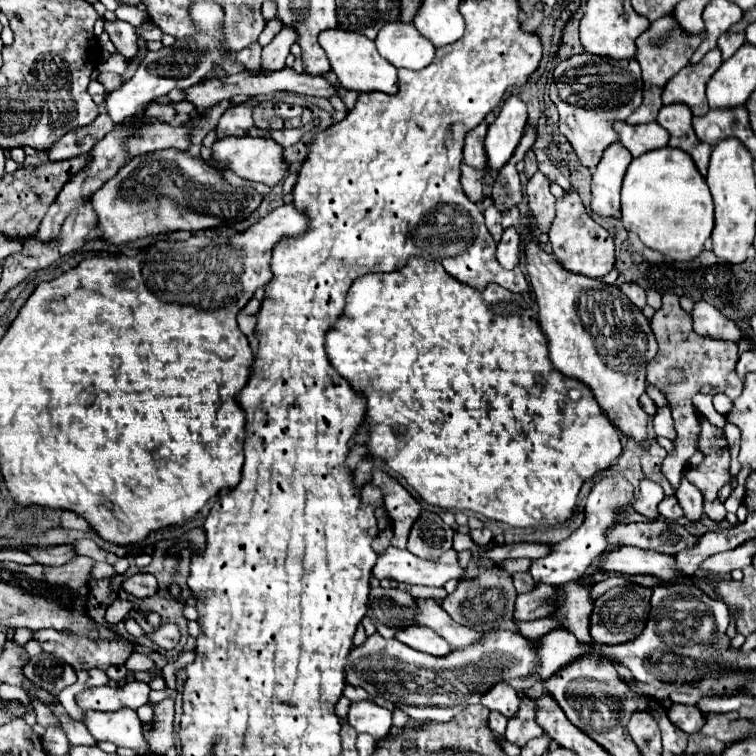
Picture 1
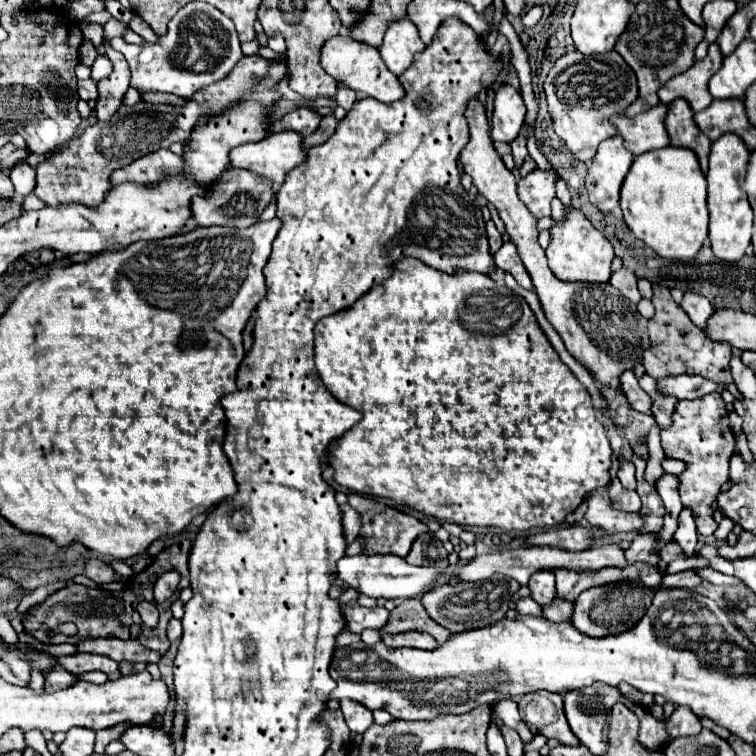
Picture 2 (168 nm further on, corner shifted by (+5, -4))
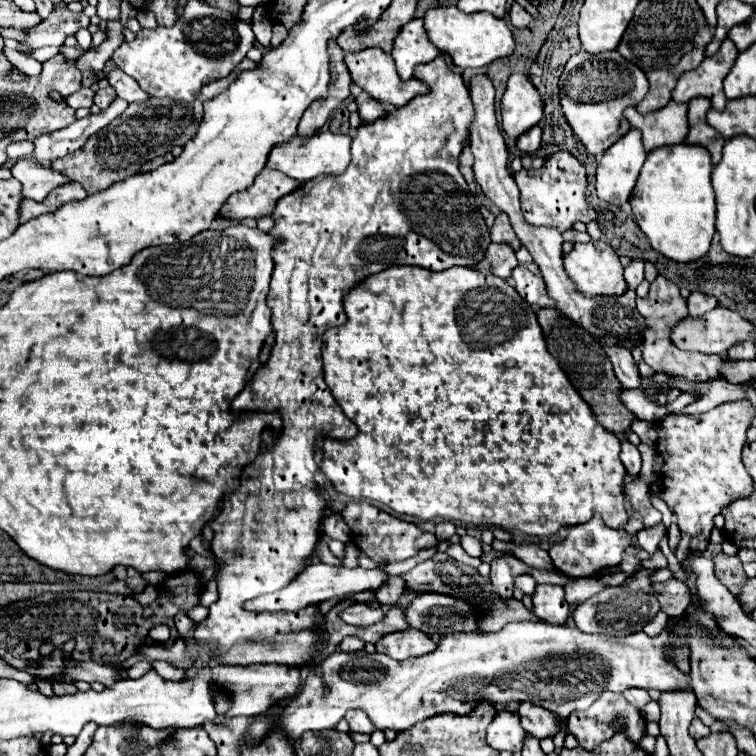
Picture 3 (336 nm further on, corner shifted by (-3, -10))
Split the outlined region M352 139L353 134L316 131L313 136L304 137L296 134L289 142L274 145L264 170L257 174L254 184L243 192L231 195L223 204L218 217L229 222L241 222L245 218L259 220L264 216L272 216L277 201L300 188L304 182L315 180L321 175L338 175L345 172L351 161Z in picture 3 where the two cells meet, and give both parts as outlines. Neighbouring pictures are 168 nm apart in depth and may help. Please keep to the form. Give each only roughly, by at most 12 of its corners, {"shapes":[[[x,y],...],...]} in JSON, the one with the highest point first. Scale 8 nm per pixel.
{"shapes":[[[316,131],[274,145],[265,167],[300,185],[345,172],[353,134]],[[264,168],[247,190],[225,201],[229,222],[272,216],[277,201],[300,183]]]}

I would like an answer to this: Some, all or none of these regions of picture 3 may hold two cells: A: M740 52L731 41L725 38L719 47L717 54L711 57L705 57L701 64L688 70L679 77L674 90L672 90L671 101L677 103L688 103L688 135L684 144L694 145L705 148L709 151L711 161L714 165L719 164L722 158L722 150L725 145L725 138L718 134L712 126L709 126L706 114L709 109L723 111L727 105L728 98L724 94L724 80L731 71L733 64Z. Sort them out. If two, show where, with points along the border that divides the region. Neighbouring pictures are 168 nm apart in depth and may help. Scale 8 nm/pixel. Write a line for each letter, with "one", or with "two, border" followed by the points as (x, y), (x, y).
A: two, border (687, 102), (693, 97), (702, 96), (709, 101), (711, 108)

